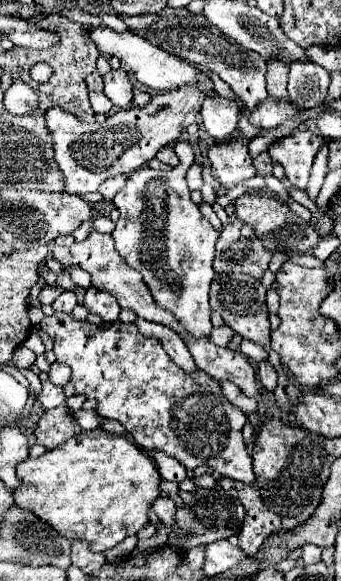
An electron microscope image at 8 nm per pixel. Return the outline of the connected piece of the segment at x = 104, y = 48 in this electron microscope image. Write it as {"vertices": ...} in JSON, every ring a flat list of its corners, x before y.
{"vertices":[[90,27,90,39,96,43,98,51,102,55,116,55,124,67,128,67,136,79,150,87,150,89,158,89,158,91,172,91,172,89,180,89,182,85,198,85,198,67,190,65,188,61,162,51,160,47,154,47,152,43,148,43,146,39,132,35,128,31,124,33,116,33,108,27]]}

